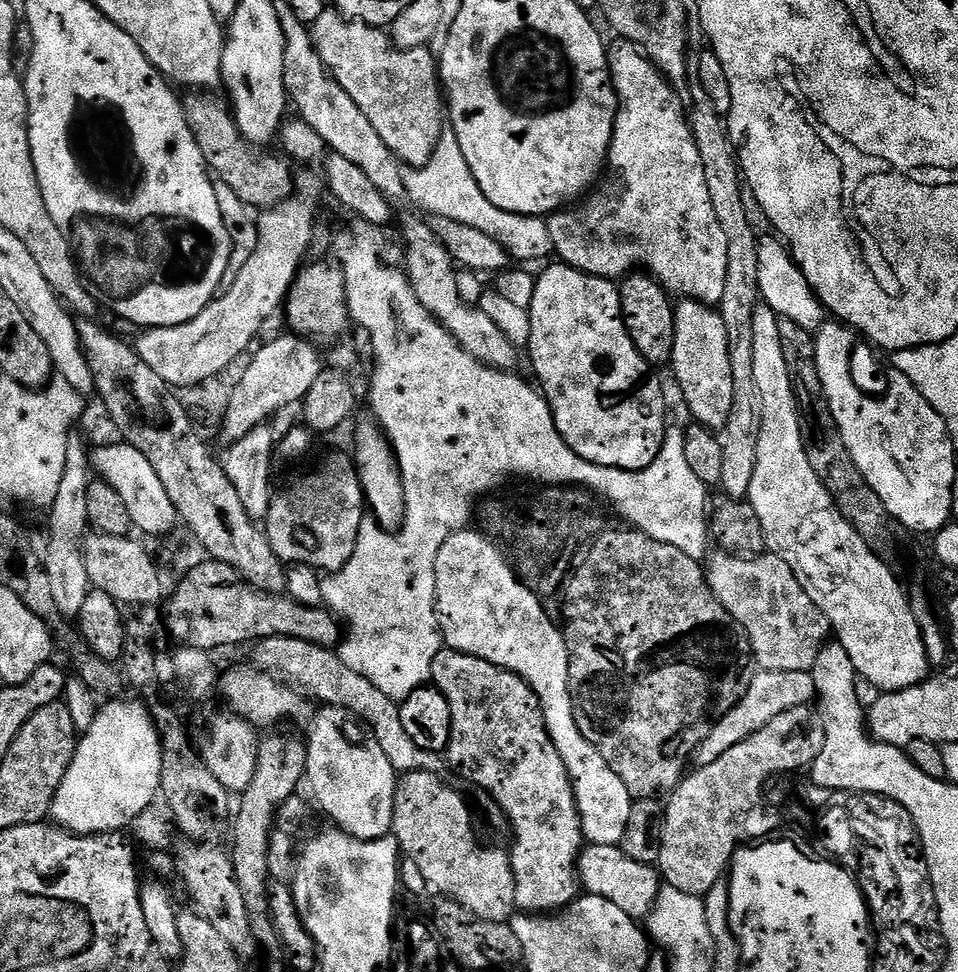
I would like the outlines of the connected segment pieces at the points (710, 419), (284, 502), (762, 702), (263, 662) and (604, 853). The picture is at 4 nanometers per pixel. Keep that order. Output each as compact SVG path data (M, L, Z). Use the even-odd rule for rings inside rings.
M680 302L675 305L676 334L670 371L676 375L676 384L684 395L691 419L705 428L722 430L730 418L734 406L734 374L730 368L730 338L726 338L726 322L715 307L695 302Z
M332 452L320 464L320 469L313 476L300 480L289 492L275 497L272 502L272 512L288 512L293 508L296 512L304 512L300 520L304 523L304 532L315 537L320 544L329 544L332 548L317 547L314 554L303 557L306 567L315 568L320 574L331 574L342 570L346 562L350 562L354 554L354 546L358 542L358 534L362 522L366 518L366 501L364 487L356 469L356 461L344 452ZM340 500L349 500L343 504Z
M757 671L754 682L748 693L742 698L742 702L738 702L738 706L731 708L714 726L714 730L710 730L710 734L696 752L695 763L703 766L710 762L718 762L718 758L722 758L722 754L726 754L730 746L738 746L738 742L750 738L770 722L774 722L778 714L786 714L795 708L809 707L816 699L816 687L811 672Z
M275 636L259 641L252 650L251 663L260 671L269 672L271 676L291 684L293 688L307 694L313 701L321 700L319 702L321 705L341 708L356 717L367 727L371 739L376 740L378 746L382 746L386 758L390 758L390 766L394 766L396 773L440 774L445 771L446 760L441 753L422 750L422 746L417 746L414 738L406 734L400 717L400 704L386 698L386 694L382 694L382 690L378 690L374 682L362 678L362 674L354 674L354 670L350 670L350 666L346 666L346 662L342 662L333 649L302 642L298 638Z
M588 844L580 853L578 865L583 891L590 896L614 902L618 910L630 914L633 920L643 921L652 912L662 887L662 877L653 865L634 862L614 844Z

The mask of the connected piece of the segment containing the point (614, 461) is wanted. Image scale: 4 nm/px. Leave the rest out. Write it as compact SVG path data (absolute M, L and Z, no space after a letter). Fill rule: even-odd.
M563 262L555 263L549 263L545 271L535 277L536 289L534 290L533 302L527 310L532 333L526 352L527 355L528 352L532 355L532 368L536 371L537 380L535 380L535 383L544 399L548 401L554 418L554 426L558 426L558 434L562 434L566 446L570 446L570 450L574 450L574 454L578 454L582 458L586 458L586 462L594 462L598 466L621 468L627 472L640 472L660 457L660 448L664 445L666 431L666 423L664 424L664 388L648 373L651 372L649 364L642 358L642 354L638 354L638 350L626 330L624 315L620 309L619 287L611 279L603 276L591 276Z

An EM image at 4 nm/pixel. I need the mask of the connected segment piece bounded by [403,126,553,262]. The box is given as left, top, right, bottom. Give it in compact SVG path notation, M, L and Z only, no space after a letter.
M445 127L441 136L441 147L436 148L426 167L405 169L403 184L407 199L428 216L450 218L460 224L474 227L490 238L496 239L513 261L545 260L553 255L552 238L547 219L536 216L516 215L513 212L499 210L478 186L473 171L462 153L462 146L453 129Z

